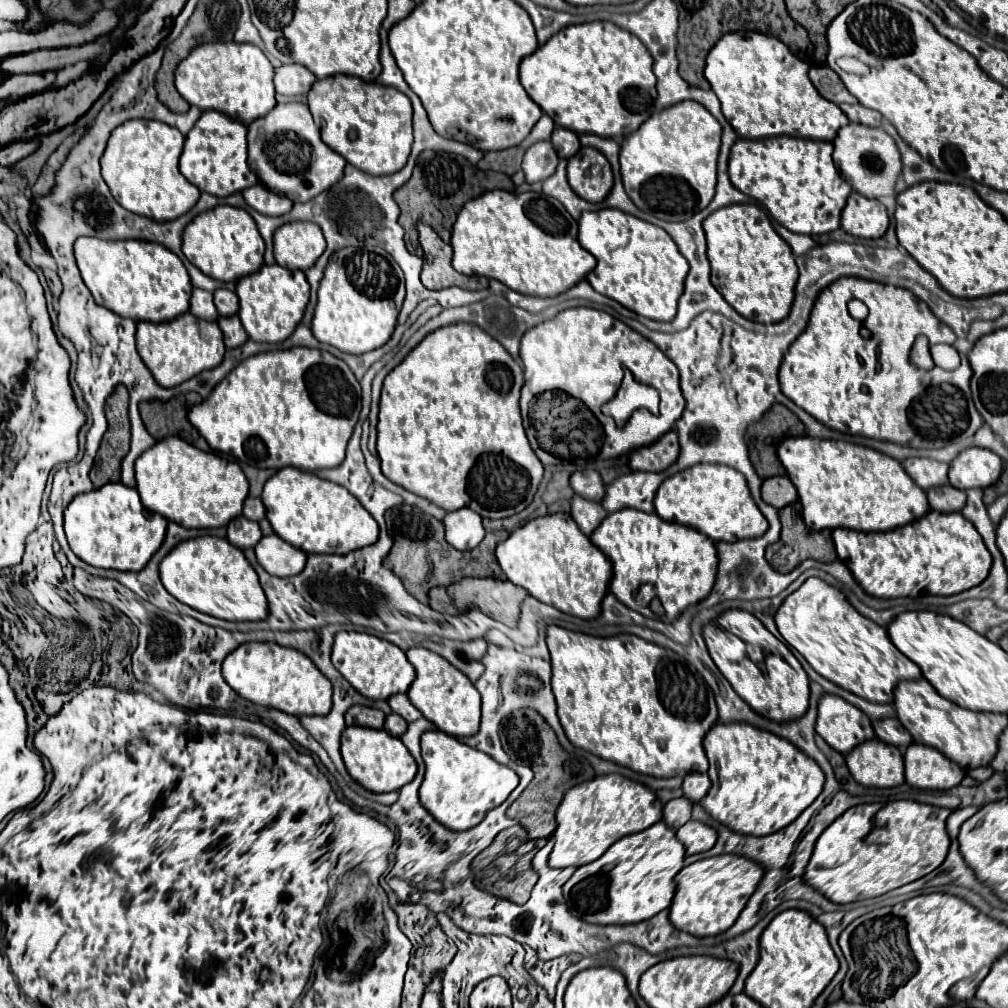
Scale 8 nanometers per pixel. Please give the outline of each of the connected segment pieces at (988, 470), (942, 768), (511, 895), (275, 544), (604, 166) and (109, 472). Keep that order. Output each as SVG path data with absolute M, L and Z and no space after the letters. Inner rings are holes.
M968 447L950 461L948 483L958 489L988 487L1002 471L1002 459L982 447Z
M912 743L904 751L904 777L912 787L946 791L962 781L964 769L934 747Z
M514 825L514 827L500 831L496 835L496 839L492 841L492 845L486 847L472 861L472 873L476 875L476 879L474 879L476 887L492 893L496 897L510 899L514 903L526 903L528 897L530 897L530 891L532 891L532 887L538 879L538 875L532 869L532 859L534 859L536 851L538 851L538 847L526 835L526 829L522 825ZM492 875L496 875L498 879L486 879L486 877L492 877Z
M278 535L262 537L260 543L254 547L254 551L256 551L258 563L270 575L278 575L278 577L298 575L304 569L306 557L308 557L304 551L292 547Z
M582 147L568 159L568 183L584 201L600 203L614 185L608 159L594 147Z
M118 385L114 393L106 399L106 419L108 431L98 449L100 463L92 471L94 487L102 487L112 481L120 481L120 463L128 453L130 443L130 423L128 423L128 389Z

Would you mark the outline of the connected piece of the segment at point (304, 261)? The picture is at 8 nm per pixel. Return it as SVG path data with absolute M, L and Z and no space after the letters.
M310 221L286 223L274 233L274 259L292 271L310 269L324 249L326 241L322 231Z

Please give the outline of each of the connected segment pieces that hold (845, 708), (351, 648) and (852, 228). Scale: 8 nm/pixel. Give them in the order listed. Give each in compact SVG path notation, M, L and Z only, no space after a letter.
M824 693L818 703L816 733L842 755L852 751L862 741L876 737L872 721L858 707L828 693Z
M356 631L336 633L334 645L332 645L332 663L358 693L374 701L388 699L396 693L406 693L410 683L416 677L414 667L410 665L402 649L374 635L356 633Z
M856 191L850 193L846 207L842 209L842 229L856 237L878 239L888 229L888 213L886 207L878 199L868 199L858 195Z

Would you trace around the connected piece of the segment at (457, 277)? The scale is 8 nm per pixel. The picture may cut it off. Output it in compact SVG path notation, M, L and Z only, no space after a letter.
M418 223L418 233L420 233L420 245L424 249L424 265L422 265L422 283L426 289L444 289L444 287L462 287L468 291L478 291L488 287L486 277L466 277L458 273L450 261L452 261L452 247L444 243L436 231L426 225Z

